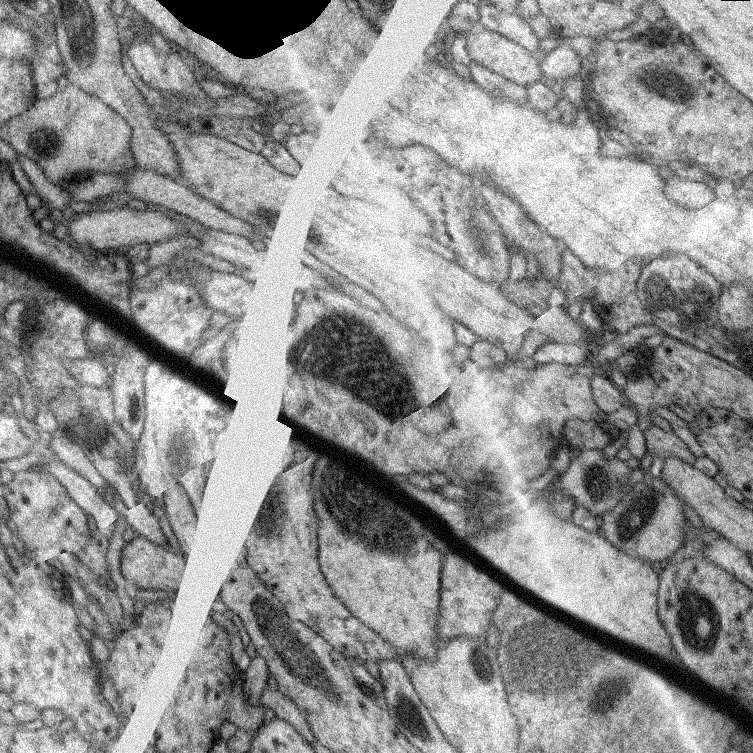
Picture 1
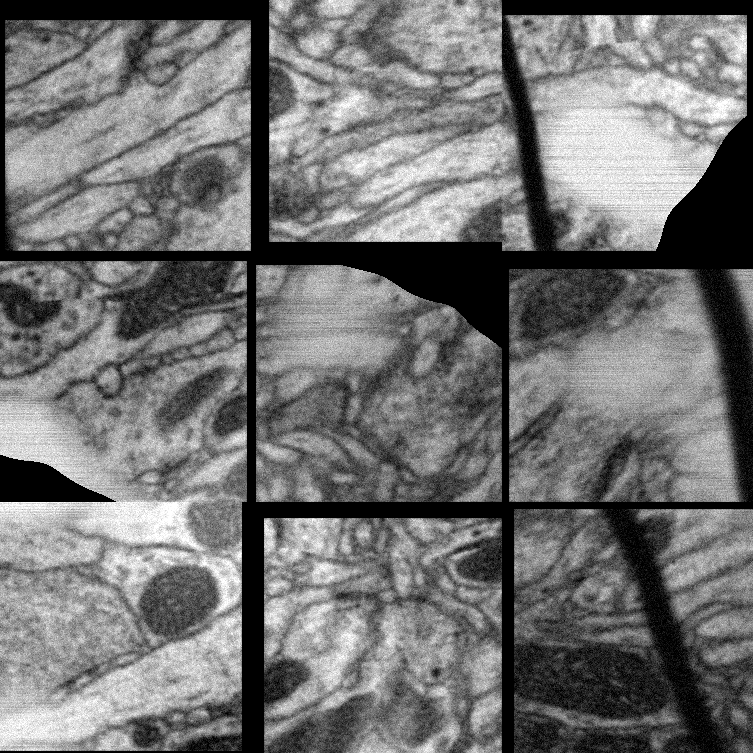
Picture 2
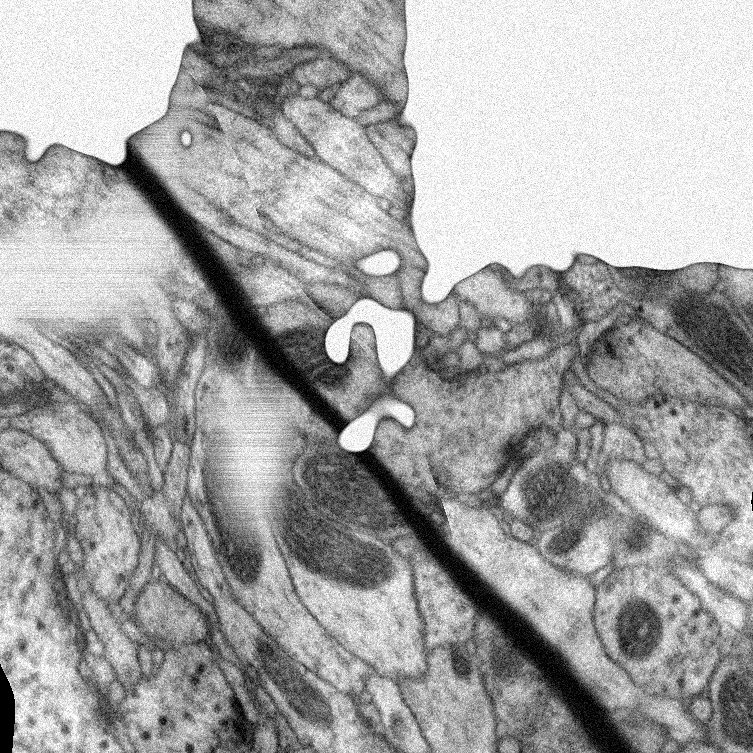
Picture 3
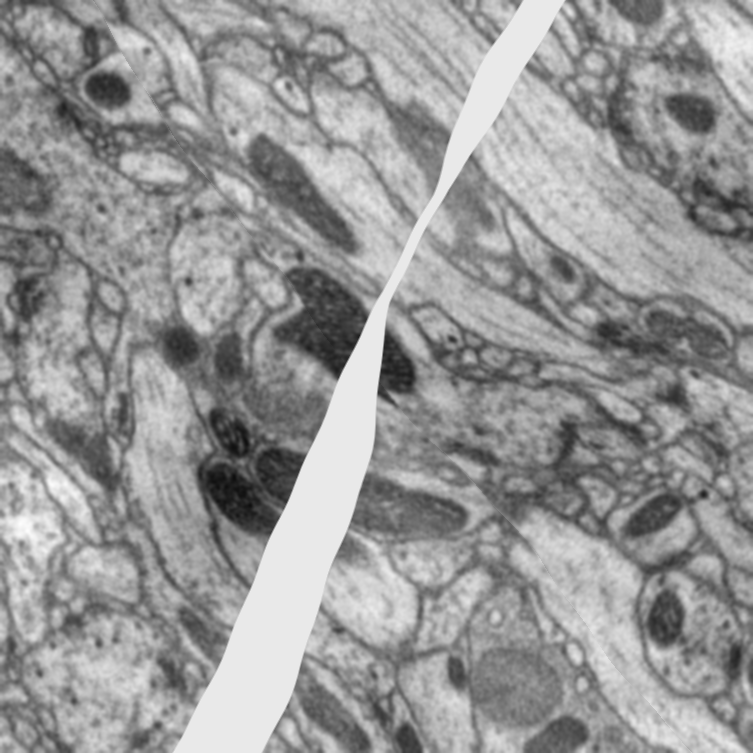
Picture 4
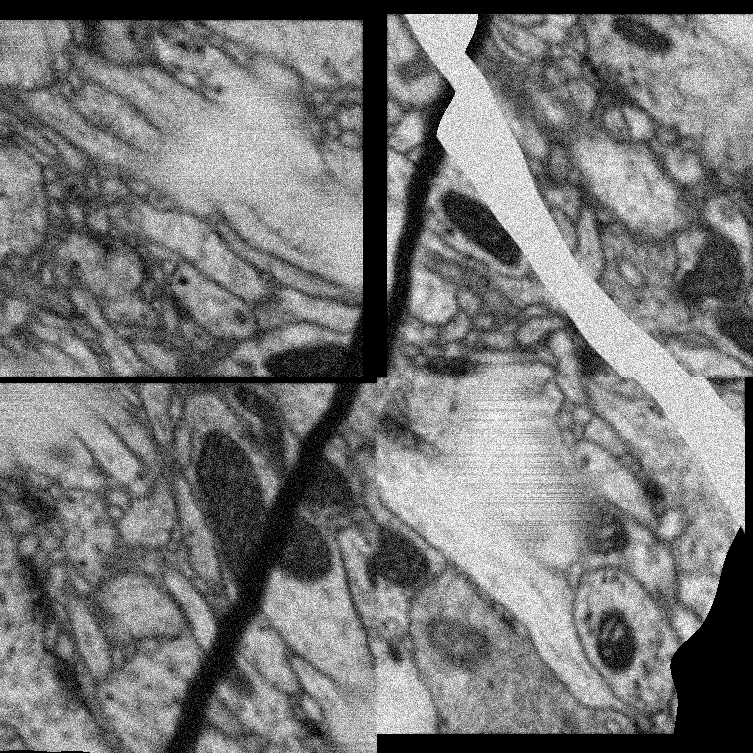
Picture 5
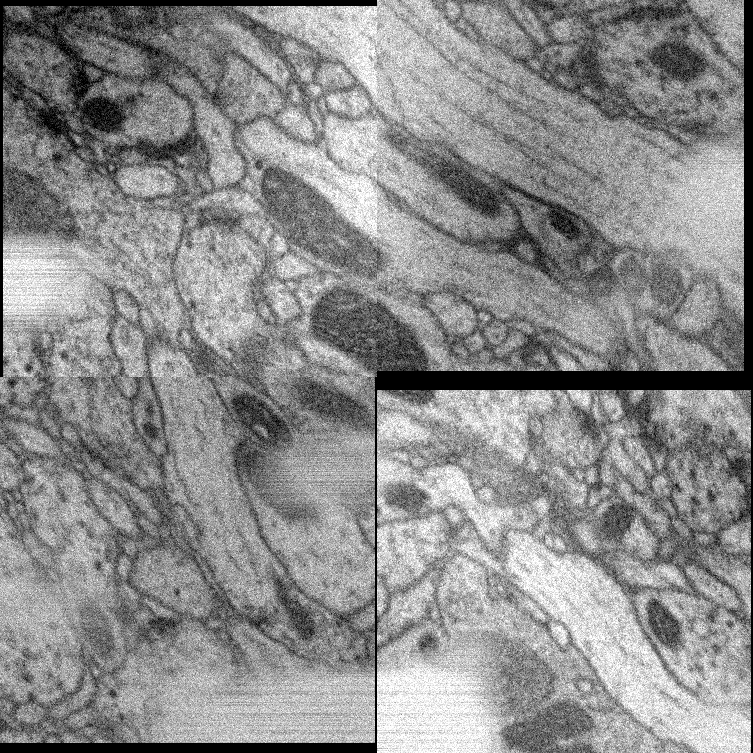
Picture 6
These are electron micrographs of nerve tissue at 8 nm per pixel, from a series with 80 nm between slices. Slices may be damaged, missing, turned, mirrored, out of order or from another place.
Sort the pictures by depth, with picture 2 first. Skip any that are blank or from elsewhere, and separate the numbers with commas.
2, 5, 3, 1, 4, 6

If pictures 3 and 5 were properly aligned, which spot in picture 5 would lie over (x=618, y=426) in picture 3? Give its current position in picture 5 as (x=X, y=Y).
(x=602, y=420)

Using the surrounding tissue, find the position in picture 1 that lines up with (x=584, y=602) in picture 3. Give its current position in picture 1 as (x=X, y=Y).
(x=645, y=599)

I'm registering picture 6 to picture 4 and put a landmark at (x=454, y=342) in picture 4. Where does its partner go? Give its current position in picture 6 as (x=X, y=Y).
(x=466, y=323)

